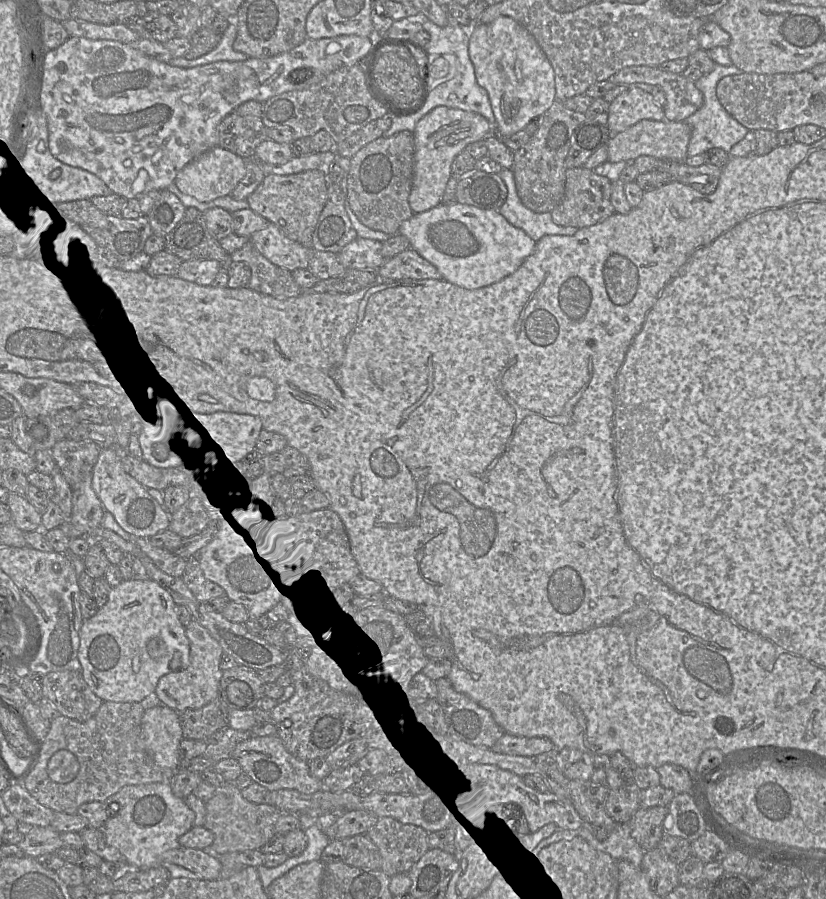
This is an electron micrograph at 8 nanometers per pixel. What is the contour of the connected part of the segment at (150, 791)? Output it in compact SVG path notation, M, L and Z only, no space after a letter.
M167 782L125 786L104 801L105 805L111 803L118 803L119 810L107 818L101 830L107 844L122 854L129 868L161 865L161 855L178 848L178 839L194 826L195 813L173 794Z

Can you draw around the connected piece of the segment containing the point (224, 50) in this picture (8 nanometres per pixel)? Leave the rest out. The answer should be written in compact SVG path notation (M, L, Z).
M230 20L229 26L223 33L221 41L218 45L205 55L202 55L196 59L187 59L185 57L173 58L168 62L171 66L177 66L182 68L191 68L195 66L202 66L218 61L244 61L248 57L246 54L235 51L233 49L233 43L237 35L237 26L233 20Z

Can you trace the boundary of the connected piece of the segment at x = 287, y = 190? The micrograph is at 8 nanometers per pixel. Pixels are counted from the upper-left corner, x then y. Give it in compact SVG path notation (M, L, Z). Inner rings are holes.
M309 170L291 175L268 174L247 201L251 210L276 225L285 236L312 248L313 232L327 199L328 174Z

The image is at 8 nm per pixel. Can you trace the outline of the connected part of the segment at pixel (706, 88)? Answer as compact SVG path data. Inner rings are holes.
M715 63L713 70L707 74L703 74L699 80L695 82L696 87L703 94L703 104L699 110L684 120L690 126L692 133L689 141L687 156L705 154L712 148L721 148L727 153L730 149L744 138L748 133L748 129L734 119L721 105L717 98L716 87L720 79L728 75L741 74L742 71L735 65L719 65Z

